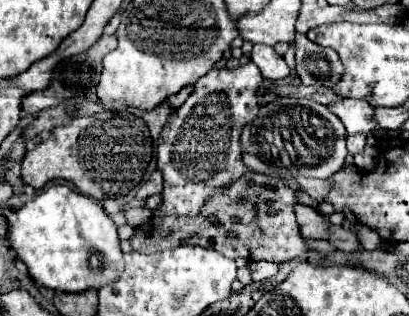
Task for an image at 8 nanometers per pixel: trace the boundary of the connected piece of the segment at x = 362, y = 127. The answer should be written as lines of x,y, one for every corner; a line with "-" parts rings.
347,97
343,101
339,99
335,103
329,103
329,109
343,121
347,133
369,133
369,131
377,129
375,121
371,117
373,107
367,105
367,101

